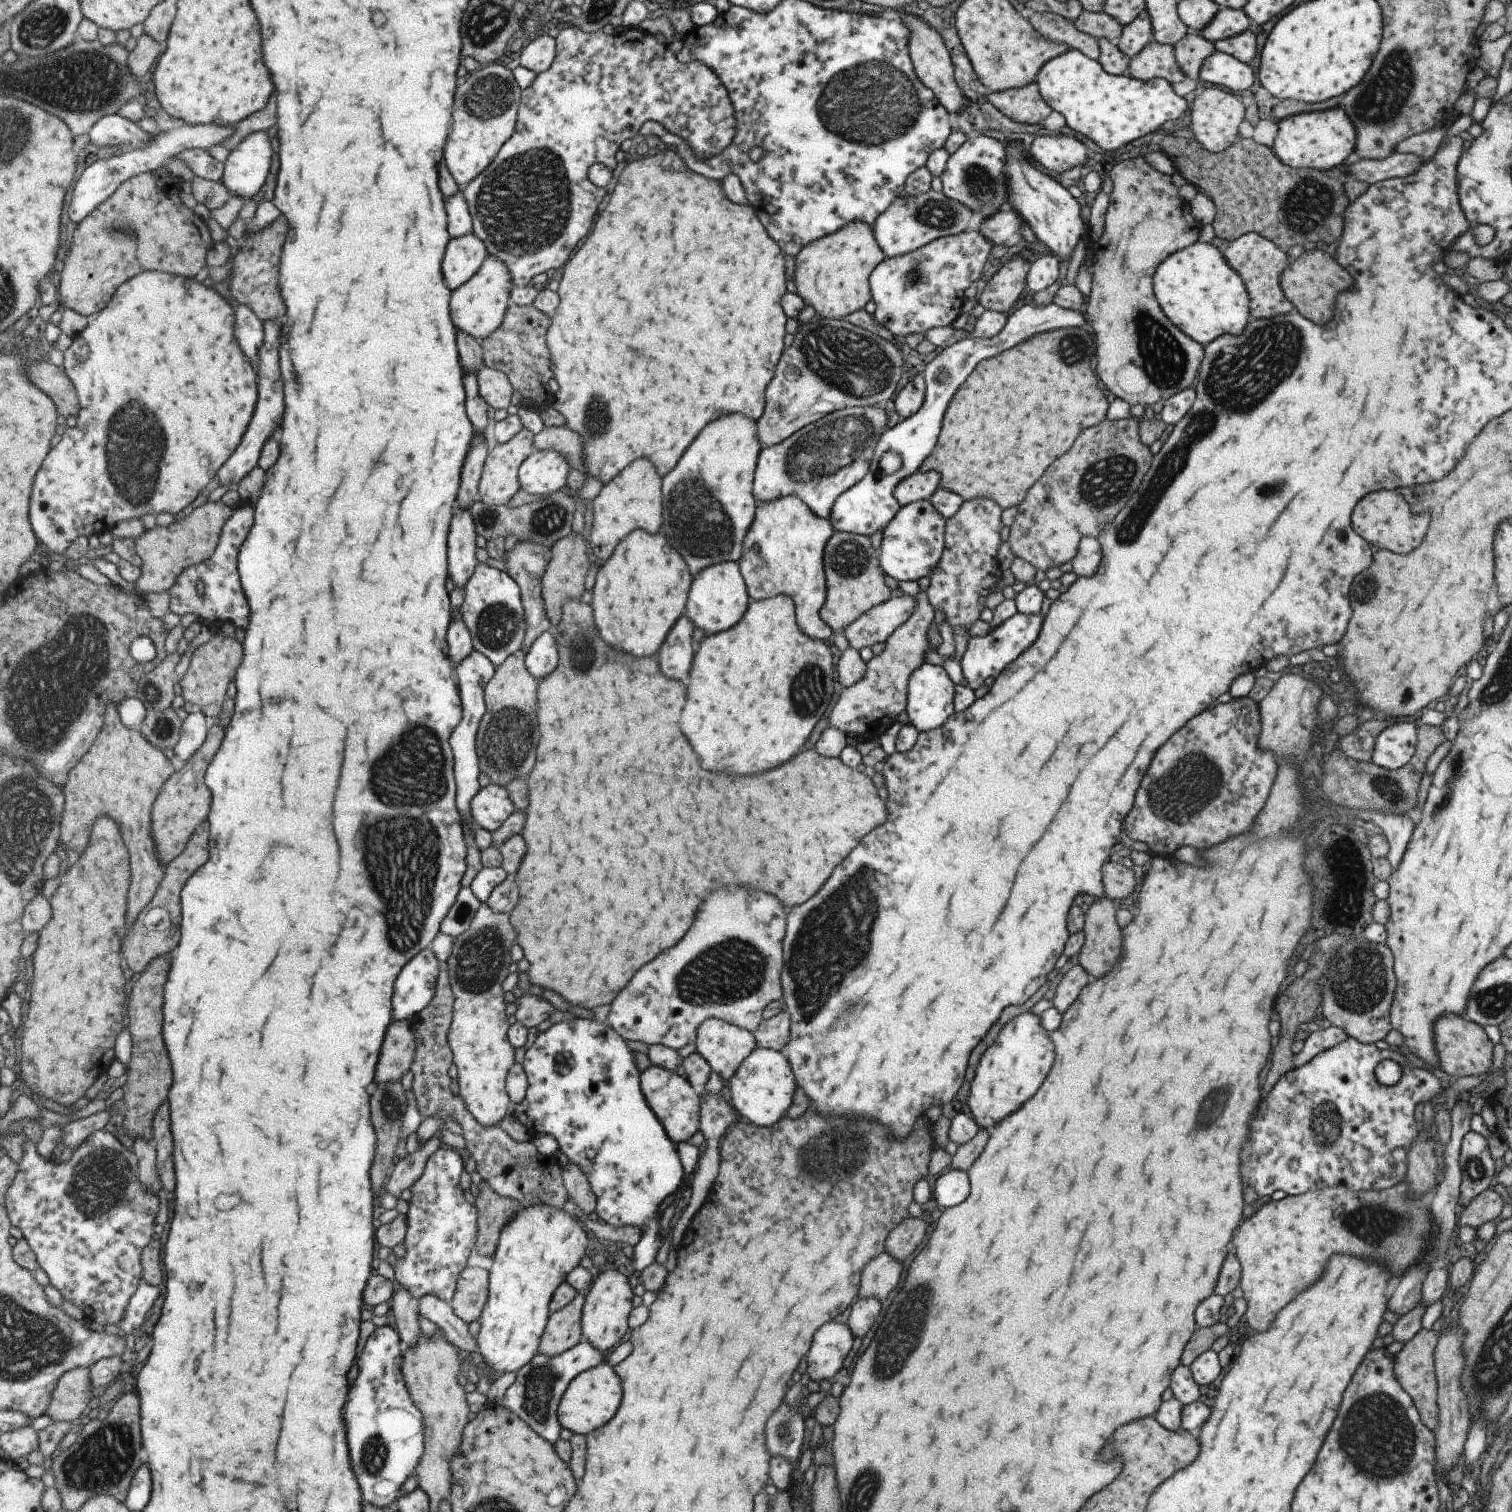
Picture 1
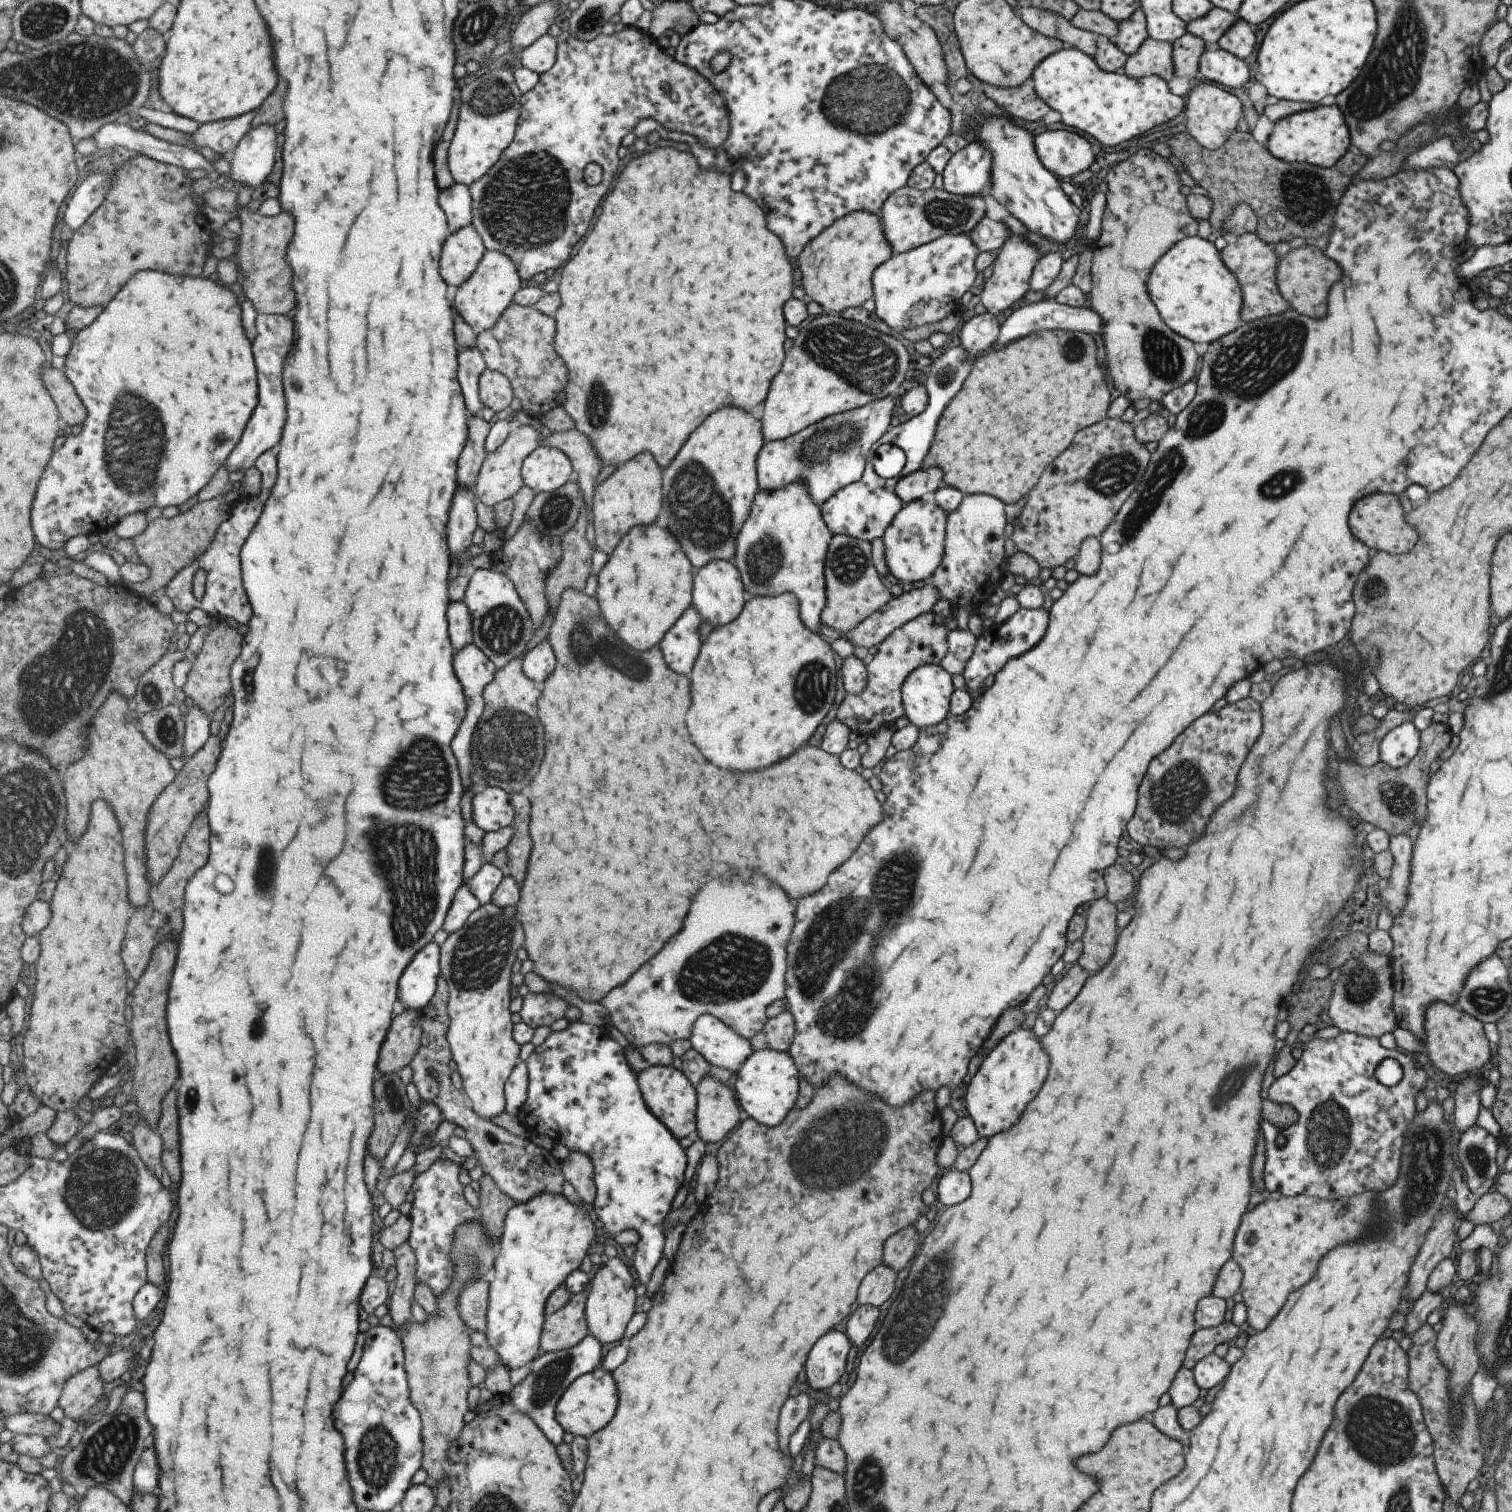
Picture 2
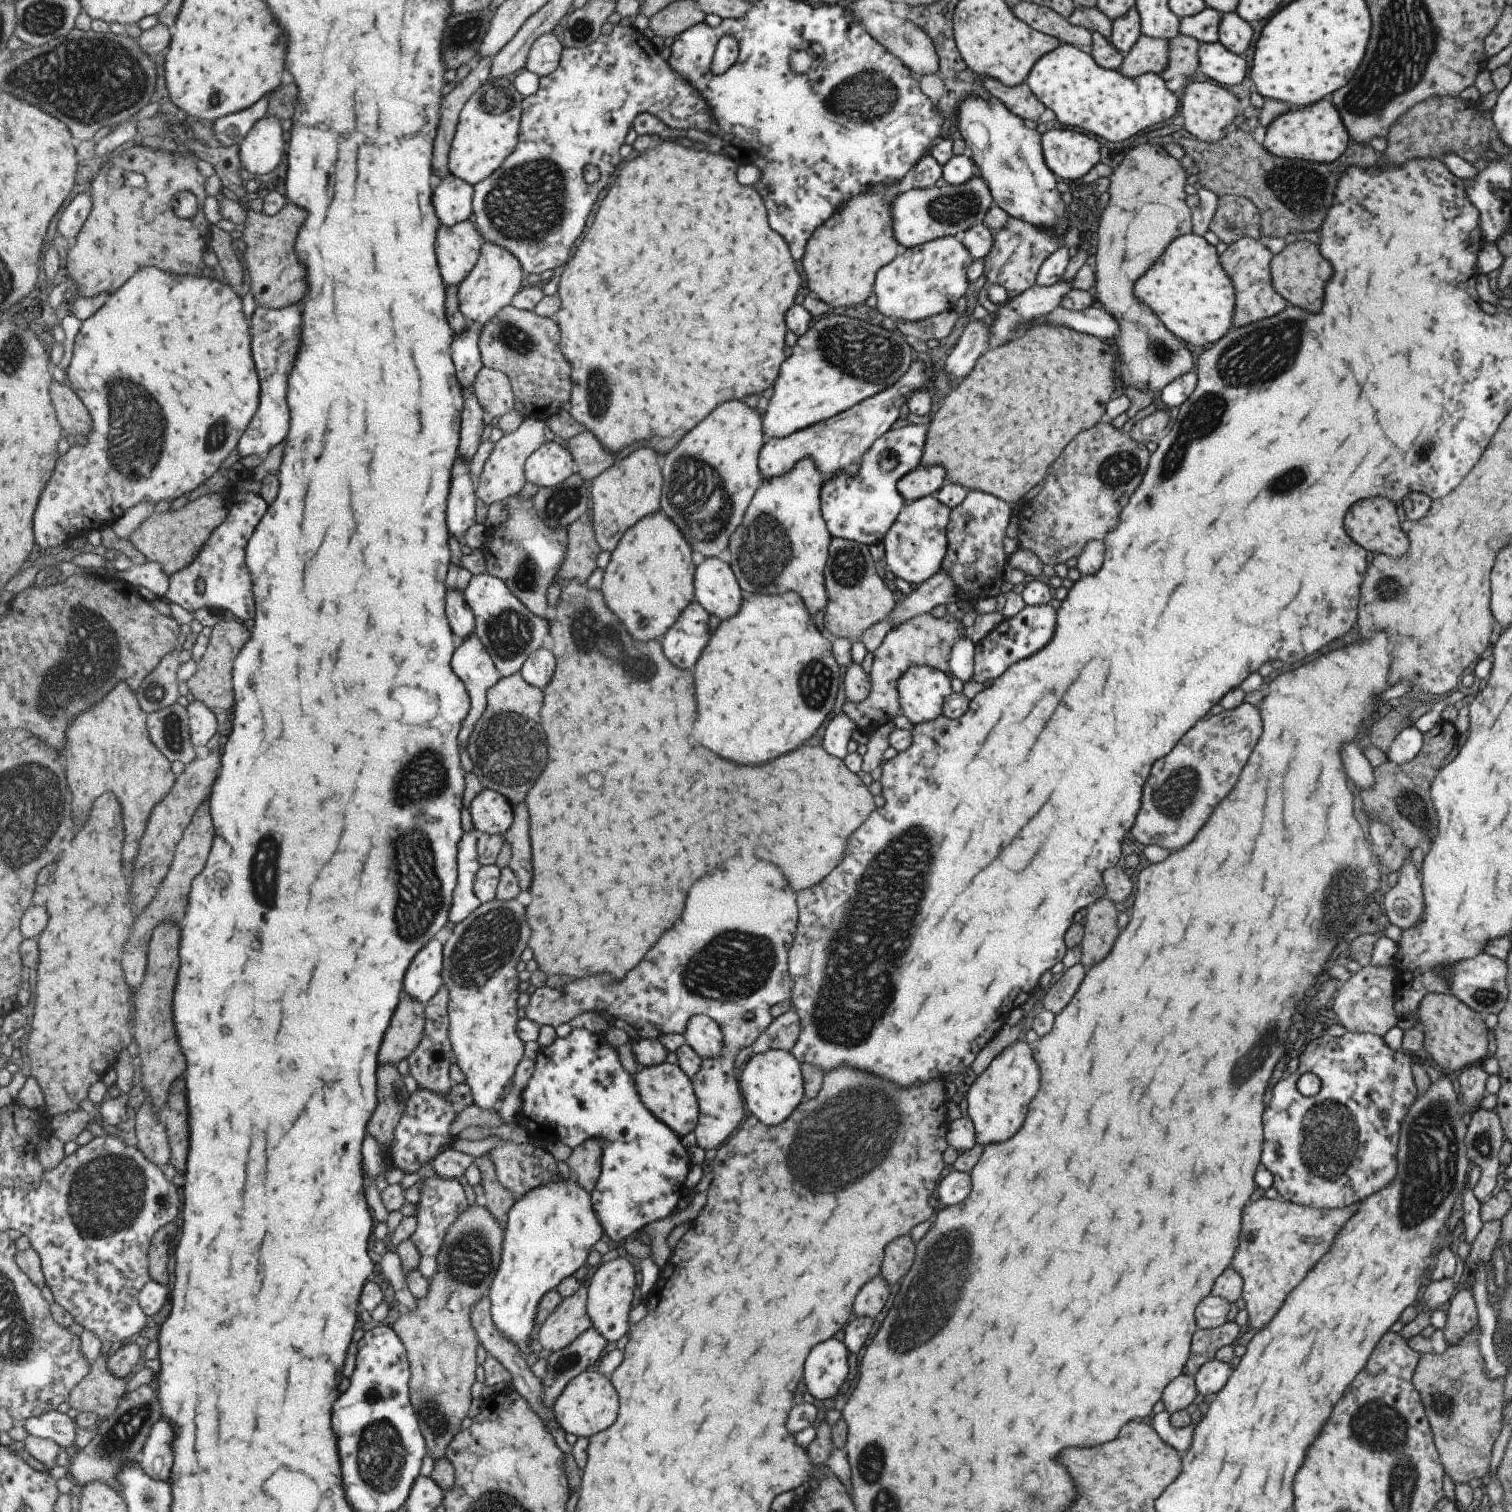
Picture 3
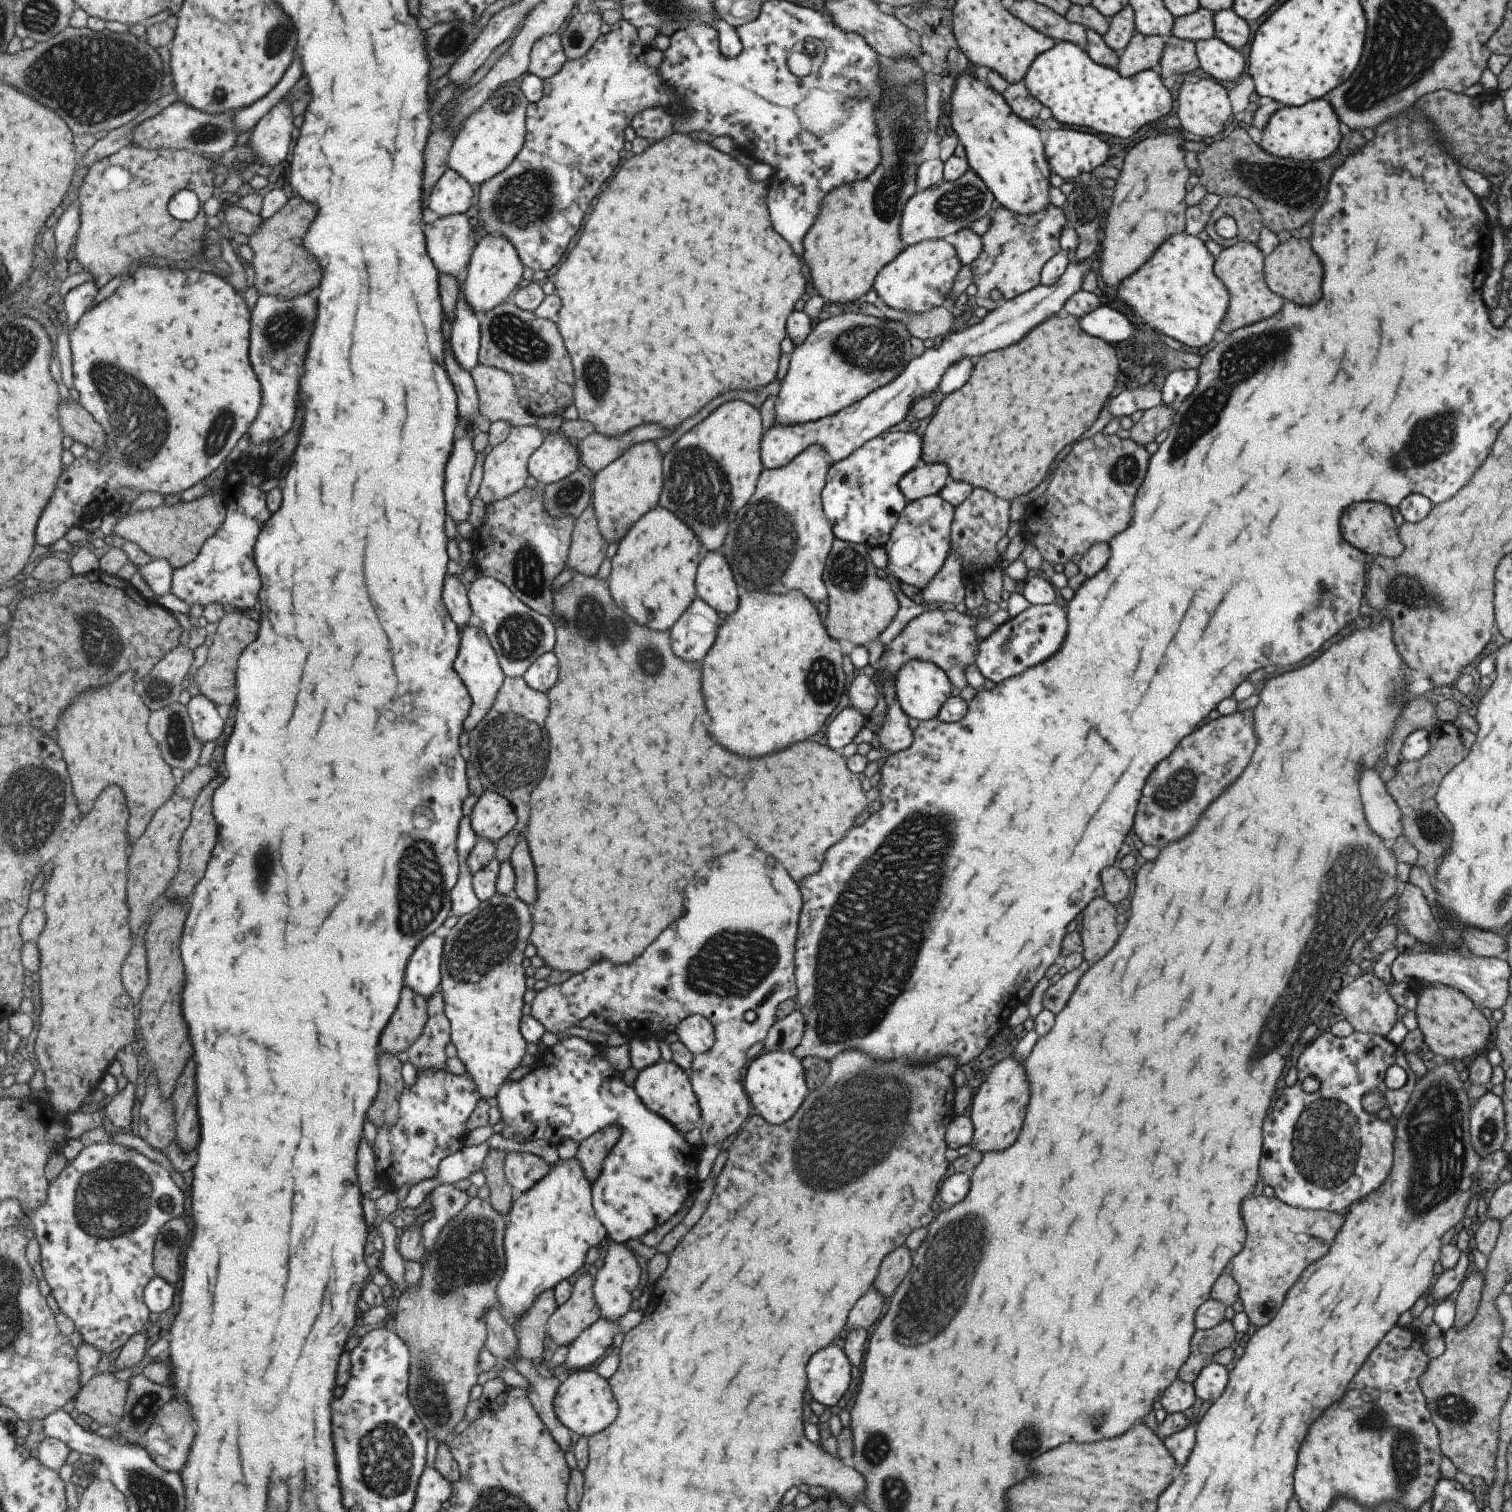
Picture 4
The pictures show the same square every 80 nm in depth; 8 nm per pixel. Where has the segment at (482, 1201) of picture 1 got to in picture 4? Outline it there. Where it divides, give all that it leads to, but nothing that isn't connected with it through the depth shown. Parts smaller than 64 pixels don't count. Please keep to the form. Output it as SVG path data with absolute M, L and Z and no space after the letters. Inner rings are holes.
M491 1150L485 1159L481 1172L486 1178L490 1190L490 1201L493 1206L504 1215L508 1216L514 1206L514 1199L517 1197L514 1186L506 1177L507 1152Z

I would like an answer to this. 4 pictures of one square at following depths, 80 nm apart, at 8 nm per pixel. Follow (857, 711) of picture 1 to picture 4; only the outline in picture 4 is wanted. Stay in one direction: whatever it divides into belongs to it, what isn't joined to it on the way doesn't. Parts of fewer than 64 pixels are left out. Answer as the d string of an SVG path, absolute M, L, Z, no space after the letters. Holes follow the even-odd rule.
M938 609L923 612L909 621L891 642L883 646L875 670L887 673L894 678L903 663L909 659L921 659L936 664L947 675L949 682L957 690L961 690L968 685L964 667L974 664L976 652L982 640L977 634L977 622L984 618L983 610L976 618L968 613L959 613L955 609L947 612Z

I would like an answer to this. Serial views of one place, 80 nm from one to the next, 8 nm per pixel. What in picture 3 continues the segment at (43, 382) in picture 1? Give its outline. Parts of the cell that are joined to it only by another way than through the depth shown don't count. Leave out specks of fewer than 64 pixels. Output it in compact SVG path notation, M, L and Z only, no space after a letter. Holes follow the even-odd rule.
M67 380L62 384L55 382L52 390L55 390L55 394L53 394L54 407L58 412L59 422L62 424L65 432L73 436L81 434L85 438L89 437L94 431L94 420L89 409L84 405L84 402L79 398L79 395L74 391L69 382Z

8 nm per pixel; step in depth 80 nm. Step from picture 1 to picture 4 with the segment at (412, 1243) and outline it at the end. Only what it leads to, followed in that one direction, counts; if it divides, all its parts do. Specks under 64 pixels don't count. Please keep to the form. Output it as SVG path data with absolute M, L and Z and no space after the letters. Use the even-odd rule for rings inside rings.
M441 1185L429 1194L431 1200L431 1210L434 1215L424 1226L424 1243L426 1246L426 1256L421 1260L423 1266L426 1265L428 1254L437 1246L439 1235L442 1234L443 1227L461 1214L462 1210L472 1199L465 1191L457 1190L452 1185Z

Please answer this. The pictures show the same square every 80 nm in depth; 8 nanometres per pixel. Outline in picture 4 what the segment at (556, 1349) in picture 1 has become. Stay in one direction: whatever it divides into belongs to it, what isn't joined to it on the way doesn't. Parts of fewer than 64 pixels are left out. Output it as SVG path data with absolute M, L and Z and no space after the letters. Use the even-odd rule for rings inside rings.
M583 1273L573 1284L571 1298L548 1320L548 1335L554 1346L569 1345L602 1317L594 1286L596 1280Z

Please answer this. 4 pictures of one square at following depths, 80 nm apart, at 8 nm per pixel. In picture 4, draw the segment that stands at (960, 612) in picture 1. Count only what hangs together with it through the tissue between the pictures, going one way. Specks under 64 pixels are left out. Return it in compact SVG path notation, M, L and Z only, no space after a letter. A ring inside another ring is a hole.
M975 487L965 500L962 500L954 507L953 520L950 526L950 550L957 551L962 558L962 568L970 562L980 564L981 568L989 568L998 566L996 560L999 554L995 551L995 544L1001 536L1005 535L1007 525L1009 524L1009 503L1008 500L1003 500L994 494L991 494L984 488Z

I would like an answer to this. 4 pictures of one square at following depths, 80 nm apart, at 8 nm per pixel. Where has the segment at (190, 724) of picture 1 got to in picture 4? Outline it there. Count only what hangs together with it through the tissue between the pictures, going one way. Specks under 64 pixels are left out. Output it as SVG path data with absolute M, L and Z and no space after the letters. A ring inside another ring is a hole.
M196 695L190 699L188 709L194 722L195 734L207 744L217 740L227 726L225 718L219 714L217 705L207 696Z

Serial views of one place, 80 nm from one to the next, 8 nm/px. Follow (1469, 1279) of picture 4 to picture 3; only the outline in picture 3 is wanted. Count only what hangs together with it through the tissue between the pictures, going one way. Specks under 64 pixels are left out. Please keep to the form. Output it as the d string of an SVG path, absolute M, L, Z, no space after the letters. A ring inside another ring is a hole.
M1459 1290L1447 1304L1449 1308L1446 1309L1446 1323L1442 1331L1446 1344L1452 1345L1477 1324L1477 1313L1471 1290Z

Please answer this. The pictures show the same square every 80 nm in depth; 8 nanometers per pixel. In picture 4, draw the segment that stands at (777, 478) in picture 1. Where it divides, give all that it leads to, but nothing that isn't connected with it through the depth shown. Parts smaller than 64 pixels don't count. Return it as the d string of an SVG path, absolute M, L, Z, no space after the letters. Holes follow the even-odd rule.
M1099 252L1091 253L1086 259L1071 262L1055 284L1037 285L1031 290L1008 301L1002 301L976 324L967 329L954 332L943 339L937 348L926 348L920 355L914 356L905 368L887 384L870 392L861 400L842 408L835 414L814 420L813 422L782 425L773 423L760 440L760 459L764 469L776 469L785 466L804 448L819 445L824 448L830 462L837 462L848 457L855 449L864 445L883 432L887 432L894 424L899 424L911 403L924 396L937 396L938 384L942 374L959 359L981 356L989 350L999 350L1015 340L1021 340L1034 326L1041 324L1046 318L1063 311L1064 302L1081 290L1082 278L1091 268L1096 268Z

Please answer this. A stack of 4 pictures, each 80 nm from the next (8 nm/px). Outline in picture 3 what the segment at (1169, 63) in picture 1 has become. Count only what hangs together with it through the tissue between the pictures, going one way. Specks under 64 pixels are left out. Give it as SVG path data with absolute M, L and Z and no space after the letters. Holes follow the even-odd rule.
M1140 34L1135 44L1122 55L1118 71L1127 78L1143 73L1160 74L1167 62L1168 42Z

